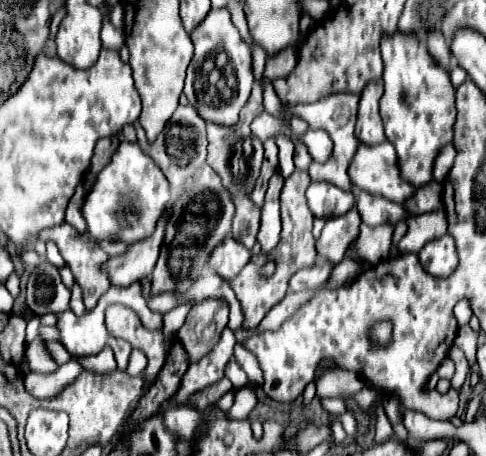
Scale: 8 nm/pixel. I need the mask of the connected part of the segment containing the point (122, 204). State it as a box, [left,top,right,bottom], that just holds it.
[82,140,168,244]

